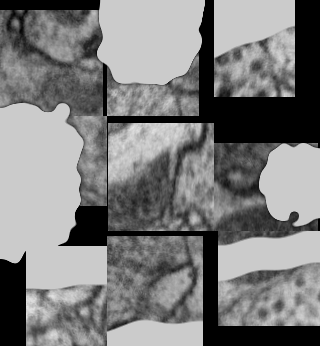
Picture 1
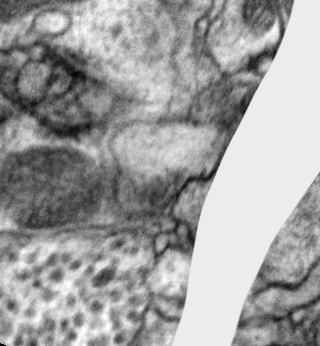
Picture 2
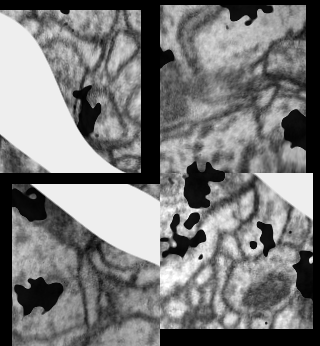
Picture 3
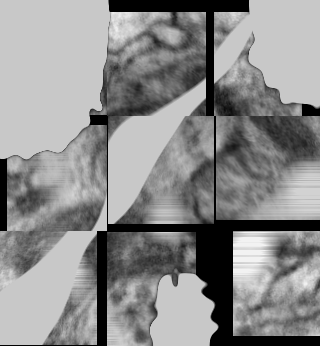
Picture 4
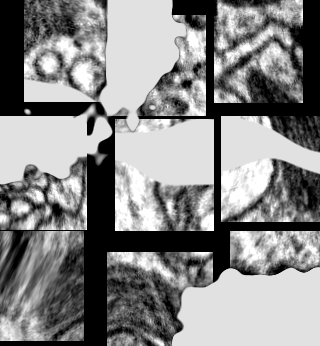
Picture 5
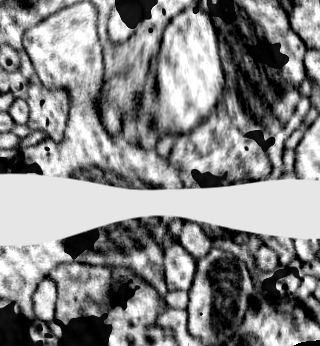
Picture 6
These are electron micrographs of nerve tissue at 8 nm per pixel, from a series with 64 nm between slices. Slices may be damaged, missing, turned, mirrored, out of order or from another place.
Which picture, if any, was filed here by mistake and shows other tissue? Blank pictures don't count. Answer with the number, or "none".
none

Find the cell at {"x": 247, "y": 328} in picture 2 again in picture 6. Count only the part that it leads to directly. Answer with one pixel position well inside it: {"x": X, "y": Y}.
{"x": 267, "y": 260}

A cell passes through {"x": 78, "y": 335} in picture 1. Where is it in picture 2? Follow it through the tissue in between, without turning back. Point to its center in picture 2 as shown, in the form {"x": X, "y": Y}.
{"x": 293, "y": 343}

